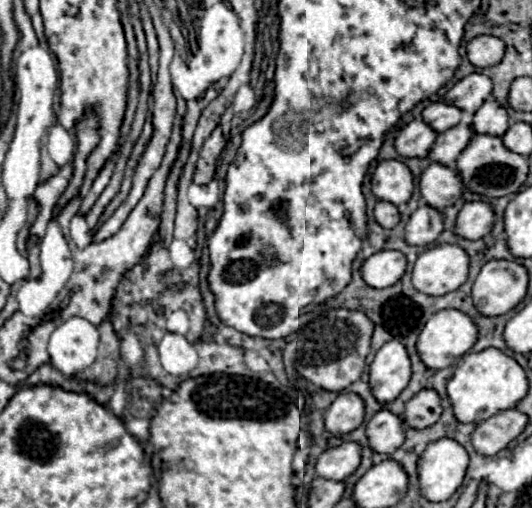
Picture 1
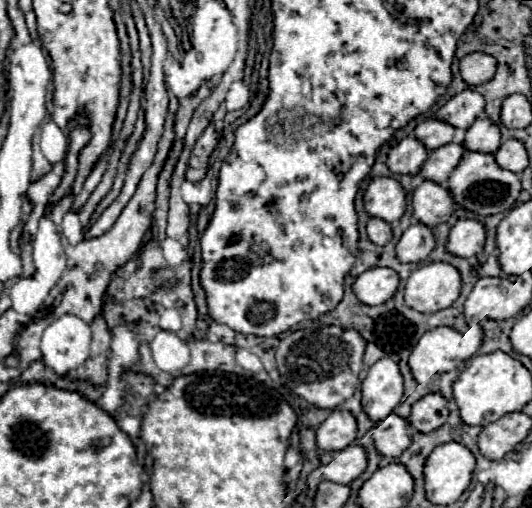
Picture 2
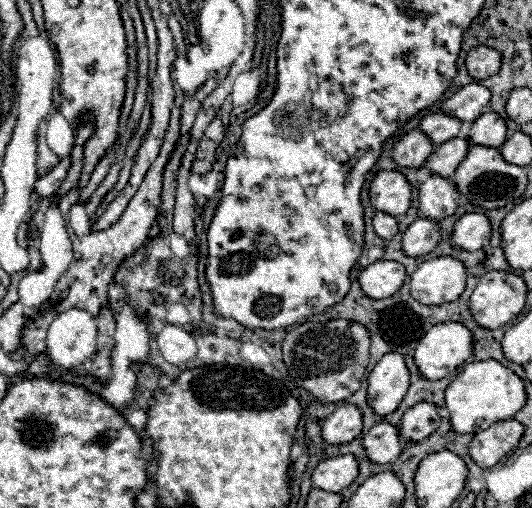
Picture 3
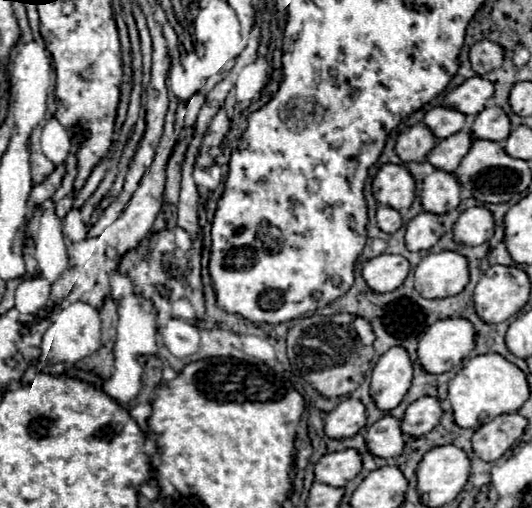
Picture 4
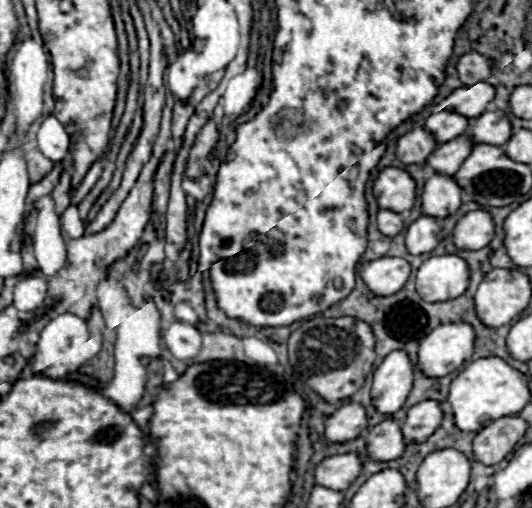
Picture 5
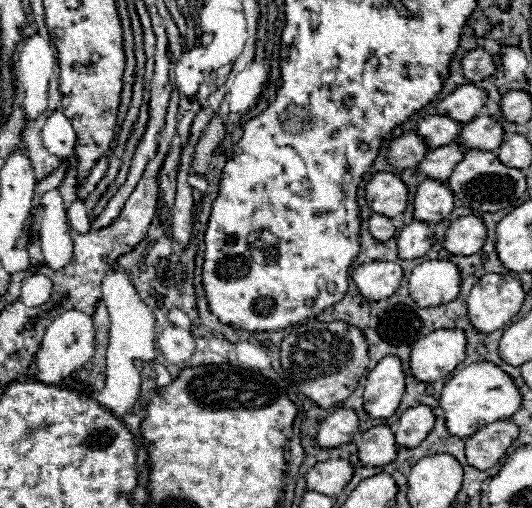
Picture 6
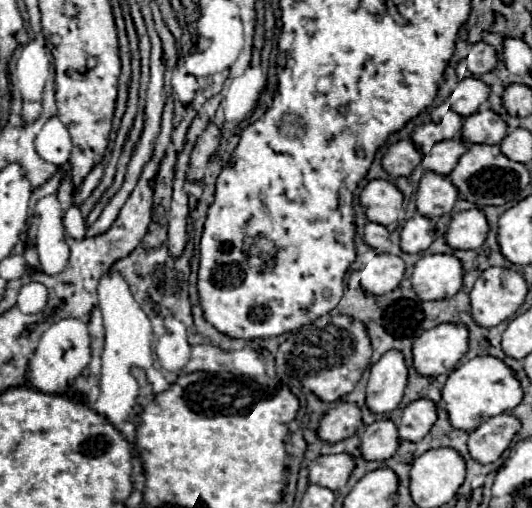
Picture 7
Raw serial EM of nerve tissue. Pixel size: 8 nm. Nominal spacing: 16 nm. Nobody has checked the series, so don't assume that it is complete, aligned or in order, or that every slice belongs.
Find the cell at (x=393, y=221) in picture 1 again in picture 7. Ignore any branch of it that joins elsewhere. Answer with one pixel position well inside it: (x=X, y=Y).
(x=376, y=237)

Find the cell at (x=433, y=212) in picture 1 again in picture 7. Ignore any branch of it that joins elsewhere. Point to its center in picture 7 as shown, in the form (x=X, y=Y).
(x=419, y=233)

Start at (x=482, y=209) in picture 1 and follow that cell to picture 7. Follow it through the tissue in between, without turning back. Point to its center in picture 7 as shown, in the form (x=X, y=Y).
(x=468, y=230)

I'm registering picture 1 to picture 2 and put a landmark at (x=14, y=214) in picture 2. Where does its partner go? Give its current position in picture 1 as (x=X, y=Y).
(x=21, y=217)

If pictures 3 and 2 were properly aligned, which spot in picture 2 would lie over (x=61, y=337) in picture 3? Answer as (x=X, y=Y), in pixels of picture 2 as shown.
(x=54, y=344)

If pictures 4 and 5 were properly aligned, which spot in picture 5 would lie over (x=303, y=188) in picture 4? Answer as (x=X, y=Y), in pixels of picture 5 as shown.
(x=291, y=199)

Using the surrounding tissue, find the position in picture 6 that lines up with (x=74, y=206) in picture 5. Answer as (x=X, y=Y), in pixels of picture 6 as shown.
(x=81, y=202)

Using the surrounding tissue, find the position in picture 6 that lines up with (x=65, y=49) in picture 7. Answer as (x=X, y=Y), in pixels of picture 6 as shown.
(x=69, y=42)

